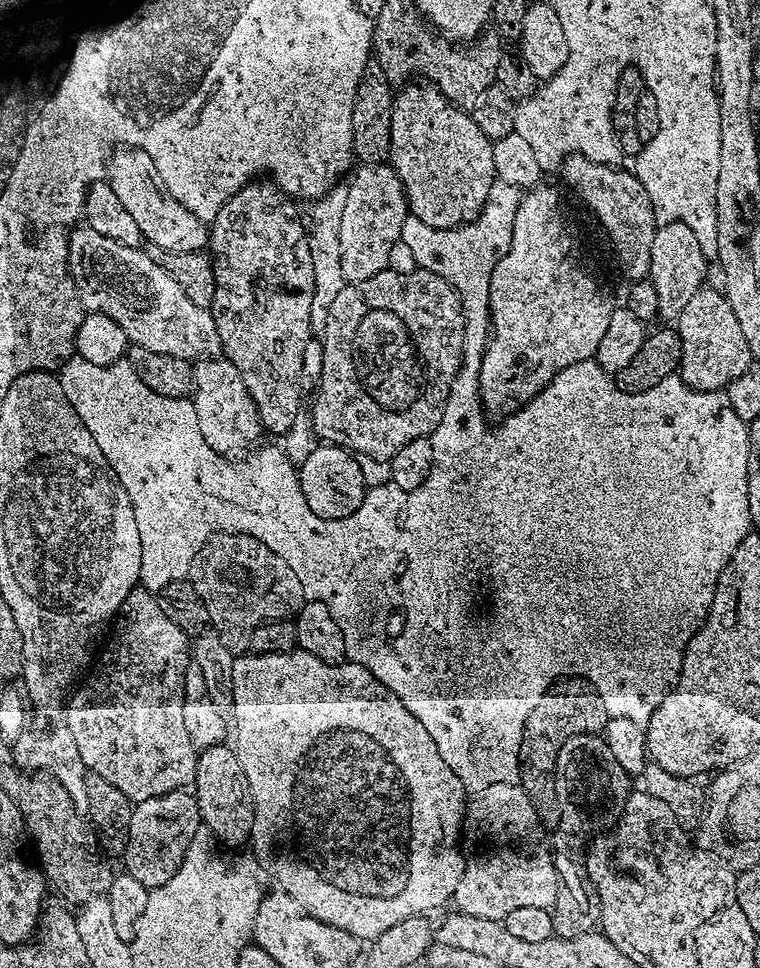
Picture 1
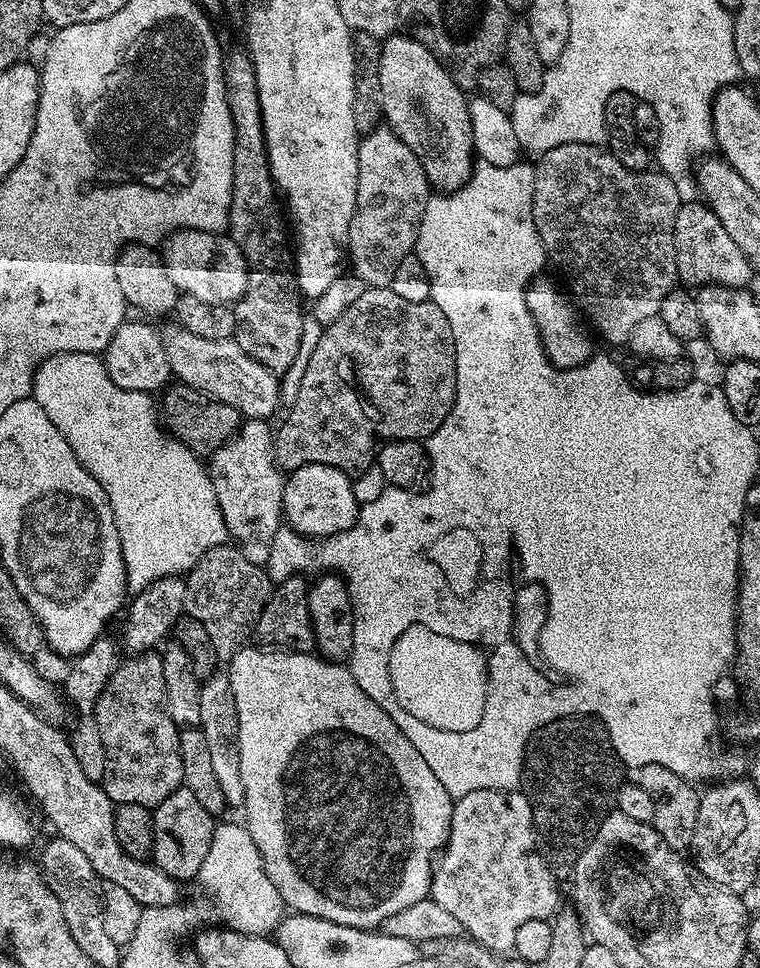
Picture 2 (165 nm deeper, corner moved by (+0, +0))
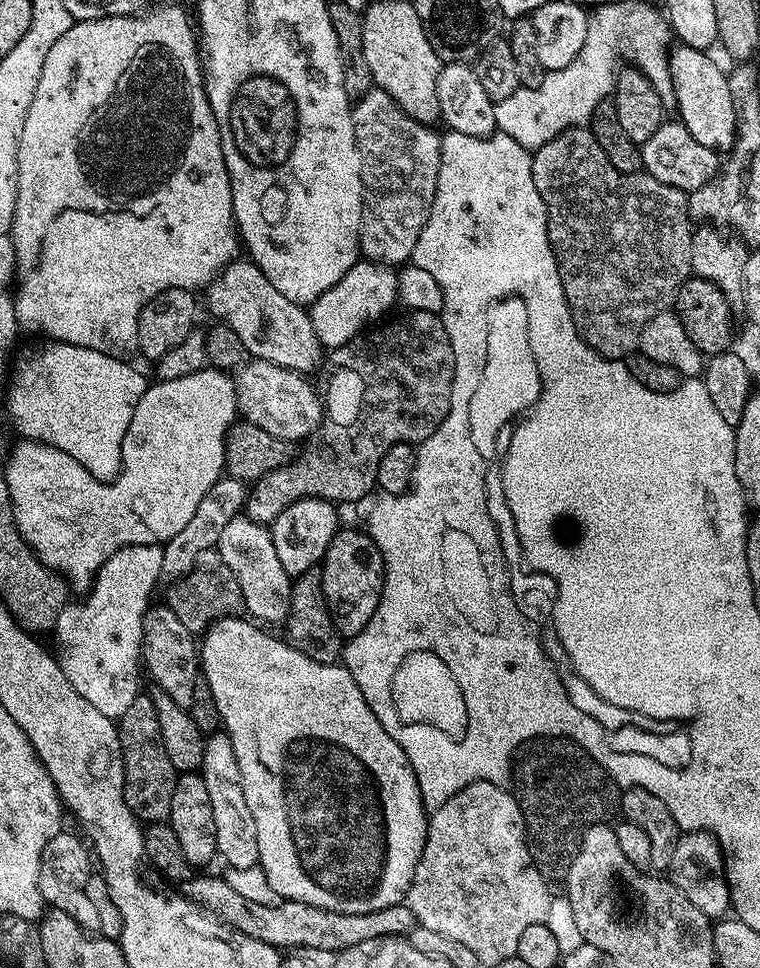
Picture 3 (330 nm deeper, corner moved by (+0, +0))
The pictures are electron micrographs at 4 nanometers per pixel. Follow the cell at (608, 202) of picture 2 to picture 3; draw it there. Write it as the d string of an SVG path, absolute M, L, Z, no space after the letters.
M588 126L568 128L565 132L558 133L554 138L550 138L550 142L546 142L546 146L535 149L531 153L531 157L534 186L538 186L538 194L542 194L542 202L546 206L548 215L548 241L552 247L554 258L558 262L562 290L566 294L566 302L570 306L570 314L576 324L576 329L580 332L580 337L599 356L605 356L608 360L624 360L639 349L640 335L646 322L650 322L650 318L654 318L654 314L665 311L675 301L676 292L692 271L690 246L694 235L694 224L688 215L687 195L680 188L658 182L658 178L649 176L643 170L630 174L622 174L618 170L614 170L614 166L610 166L610 158L606 158L602 146L598 146L591 127Z

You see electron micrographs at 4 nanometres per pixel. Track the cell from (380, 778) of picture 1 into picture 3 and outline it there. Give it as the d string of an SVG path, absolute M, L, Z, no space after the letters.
M239 615L223 616L206 629L198 648L198 664L202 669L203 679L210 686L212 700L218 706L223 731L228 734L234 746L235 757L238 758L242 791L251 813L254 814L254 827L257 830L260 855L258 866L266 874L266 882L270 882L273 893L280 900L310 902L310 906L322 906L322 910L338 910L342 914L370 914L370 910L386 910L386 906L405 903L412 875L426 846L430 819L420 797L418 778L416 771L410 766L410 758L406 758L402 746L394 742L390 734L386 734L382 722L378 722L374 710L370 710L366 698L362 698L358 682L354 682L343 663L314 662L314 658L306 658L306 654L291 648L287 639L280 637L279 640L278 637L263 632L268 630L251 619L240 619Z

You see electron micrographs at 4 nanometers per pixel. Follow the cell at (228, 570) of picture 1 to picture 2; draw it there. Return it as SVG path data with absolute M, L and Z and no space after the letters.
M225 542L212 548L187 573L187 615L192 616L210 634L217 657L228 658L240 651L253 639L256 623L272 594L270 576L261 565L245 558L239 547Z

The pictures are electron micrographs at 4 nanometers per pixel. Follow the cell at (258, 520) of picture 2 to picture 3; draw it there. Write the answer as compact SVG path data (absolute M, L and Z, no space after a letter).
M246 514L235 516L233 520L226 522L222 530L218 551L222 562L226 562L234 578L238 578L247 615L253 621L263 622L265 625L283 625L290 610L293 577L288 576L286 570L282 570L282 562L278 562L278 550L274 550L271 531Z

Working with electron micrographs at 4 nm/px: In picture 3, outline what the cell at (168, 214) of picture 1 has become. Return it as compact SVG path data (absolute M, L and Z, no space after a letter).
M237 258L231 264L227 264L219 277L212 281L206 289L208 295L208 308L217 317L219 323L224 324L238 338L242 338L242 346L246 346L249 357L265 360L274 366L282 366L291 372L309 374L322 364L322 345L318 334L312 325L312 318L307 307L295 304L287 300L274 285L266 279L266 274L258 270L258 266L247 258Z

